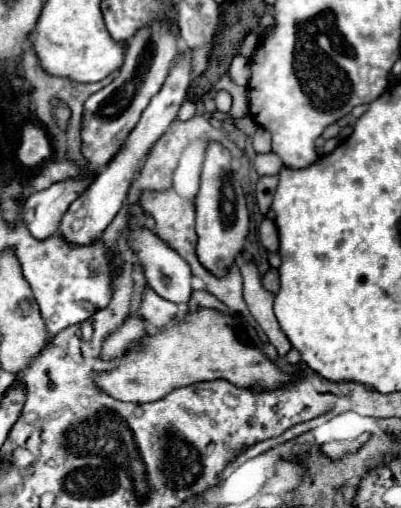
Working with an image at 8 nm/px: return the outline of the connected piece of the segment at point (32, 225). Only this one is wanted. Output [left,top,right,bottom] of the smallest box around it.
[21,178,91,240]

